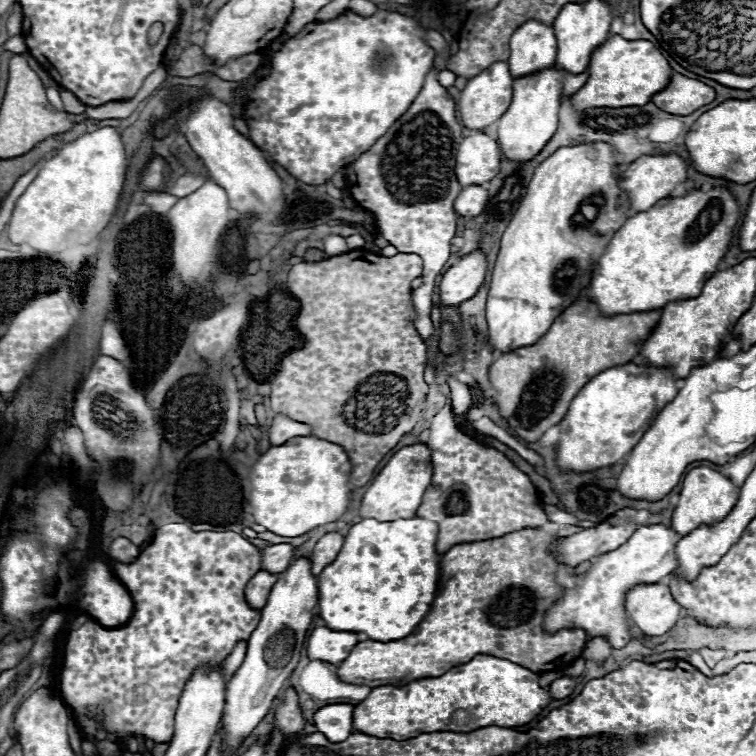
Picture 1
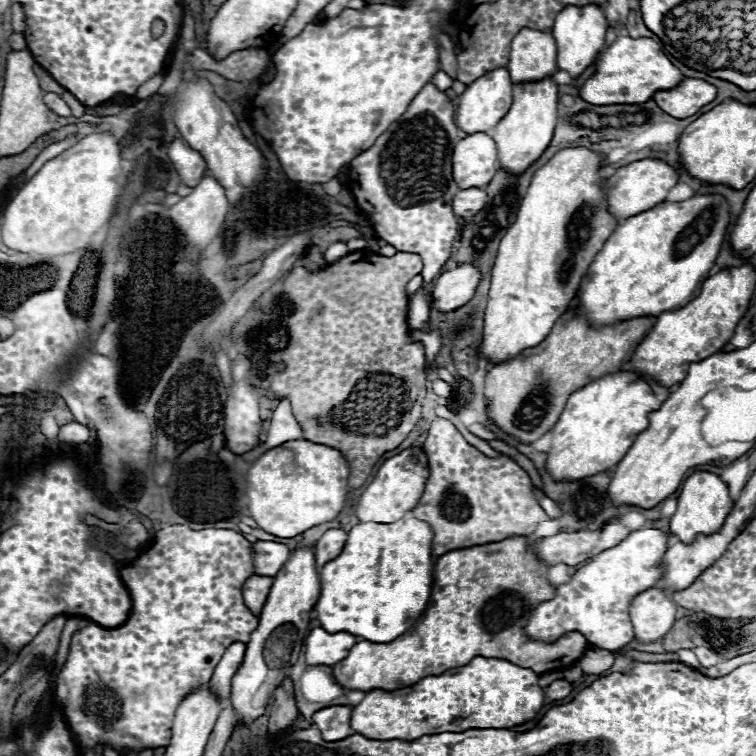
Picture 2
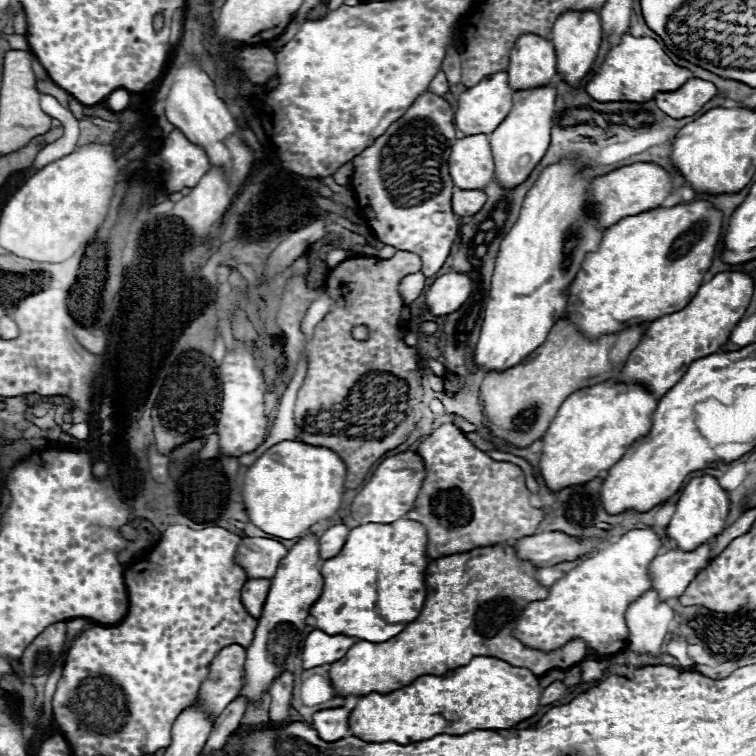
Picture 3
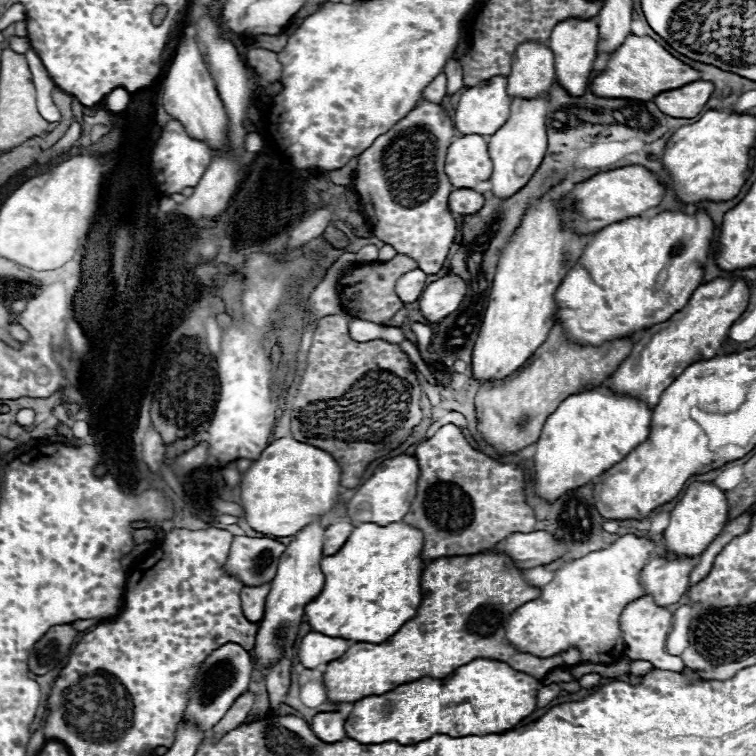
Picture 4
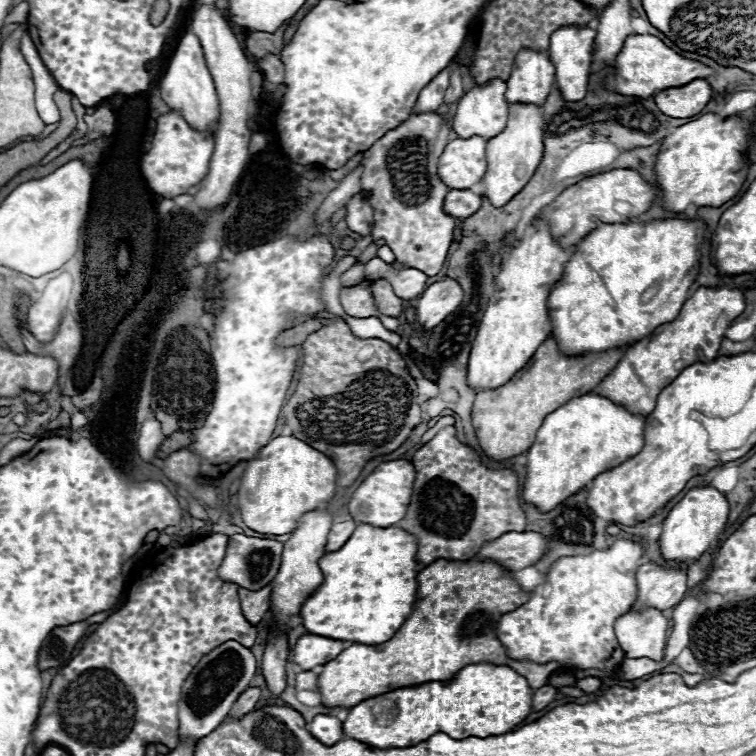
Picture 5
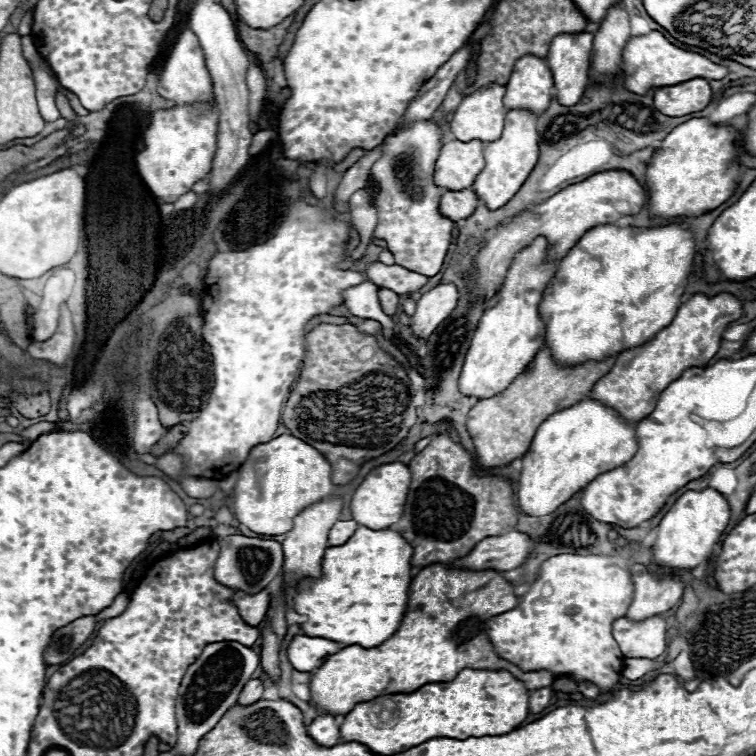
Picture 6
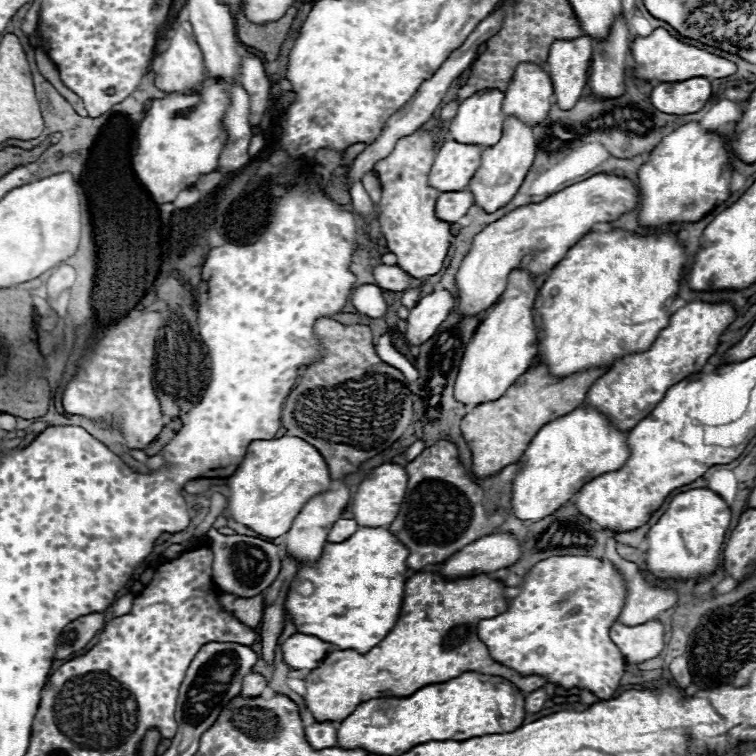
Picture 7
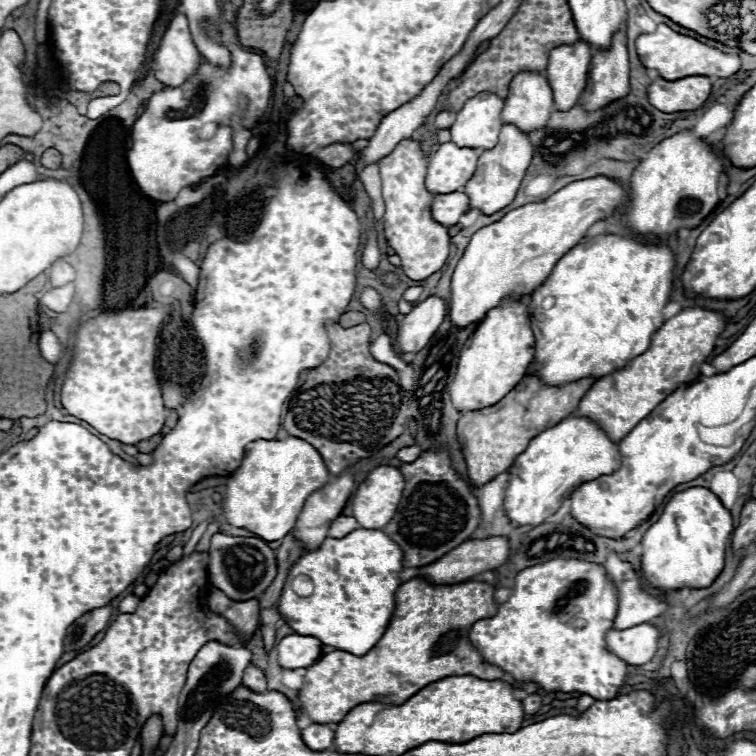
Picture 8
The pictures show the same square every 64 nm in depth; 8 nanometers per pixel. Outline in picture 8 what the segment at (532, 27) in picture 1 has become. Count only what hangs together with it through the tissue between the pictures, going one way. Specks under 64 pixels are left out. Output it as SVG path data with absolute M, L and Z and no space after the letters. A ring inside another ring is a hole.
M520 72L520 74L514 76L514 80L510 84L508 98L504 100L502 122L504 124L514 124L524 134L530 134L530 132L546 128L548 120L550 120L550 114L554 110L556 108L554 108L554 102L552 102L552 90L550 90L546 78L540 72Z

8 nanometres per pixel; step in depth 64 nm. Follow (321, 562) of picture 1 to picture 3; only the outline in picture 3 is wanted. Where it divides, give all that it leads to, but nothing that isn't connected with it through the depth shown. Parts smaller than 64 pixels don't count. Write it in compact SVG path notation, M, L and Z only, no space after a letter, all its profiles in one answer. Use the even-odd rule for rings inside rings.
M336 524L332 528L328 528L322 536L320 536L320 558L332 558L334 554L338 554L338 550L342 550L346 538L348 538L350 528L344 524Z

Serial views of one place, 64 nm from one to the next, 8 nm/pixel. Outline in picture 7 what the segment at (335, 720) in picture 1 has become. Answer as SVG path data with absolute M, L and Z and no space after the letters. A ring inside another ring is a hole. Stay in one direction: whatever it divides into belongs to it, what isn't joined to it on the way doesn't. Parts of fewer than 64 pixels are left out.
M314 722L306 728L306 740L316 750L332 748L336 746L336 728L332 726L332 722Z

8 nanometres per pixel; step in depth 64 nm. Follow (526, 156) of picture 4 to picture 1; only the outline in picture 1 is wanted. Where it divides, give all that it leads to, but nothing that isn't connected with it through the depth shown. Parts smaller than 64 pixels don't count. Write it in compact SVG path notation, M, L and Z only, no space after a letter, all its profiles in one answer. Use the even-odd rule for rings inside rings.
M548 68L538 74L530 74L514 80L512 104L506 110L506 114L498 120L498 146L506 160L528 162L554 136L558 126L558 106L562 96L560 74L562 70Z

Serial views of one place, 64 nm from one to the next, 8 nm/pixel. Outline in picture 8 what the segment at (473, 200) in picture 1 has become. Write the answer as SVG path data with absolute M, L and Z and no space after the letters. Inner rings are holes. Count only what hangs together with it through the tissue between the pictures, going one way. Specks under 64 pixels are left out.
M462 192L438 194L432 202L432 218L442 226L454 226L468 212L468 202L468 196Z

